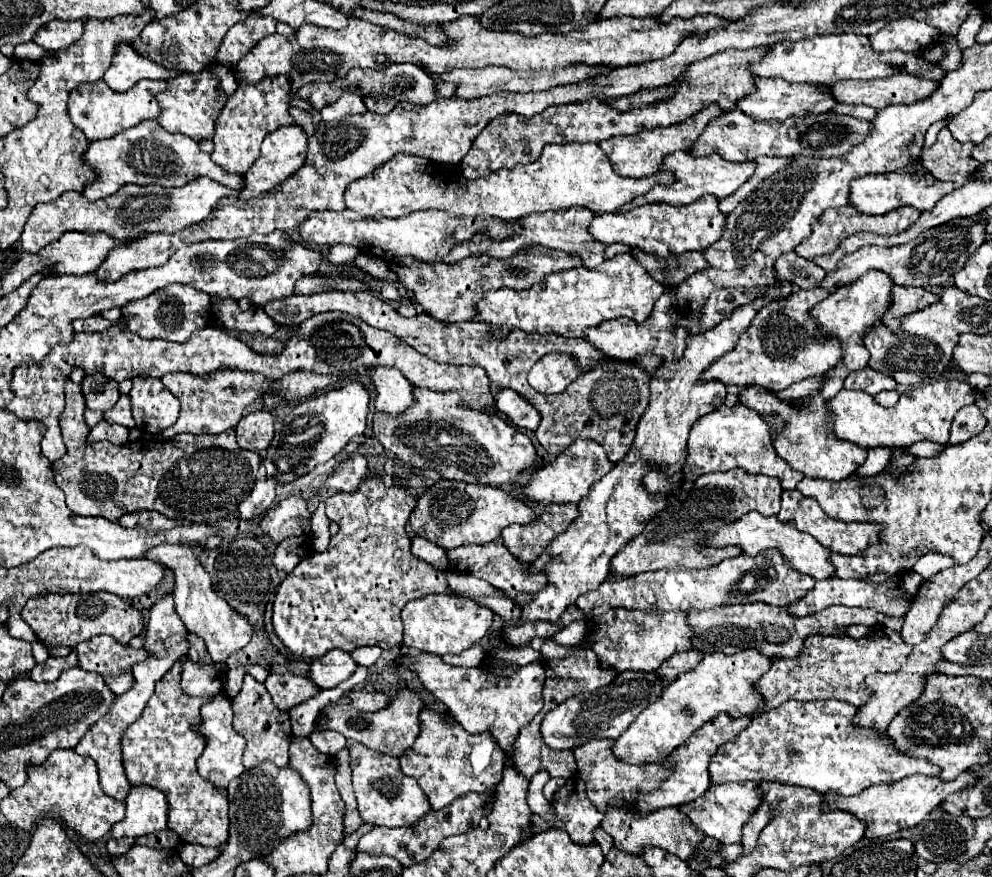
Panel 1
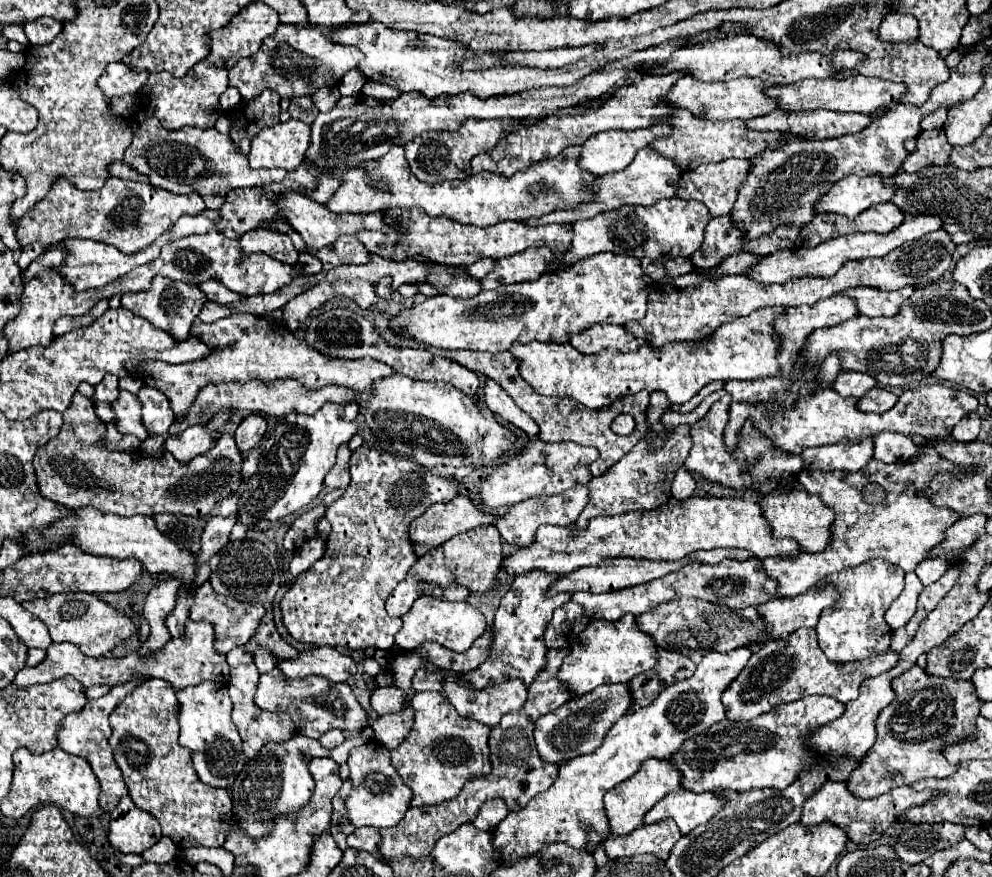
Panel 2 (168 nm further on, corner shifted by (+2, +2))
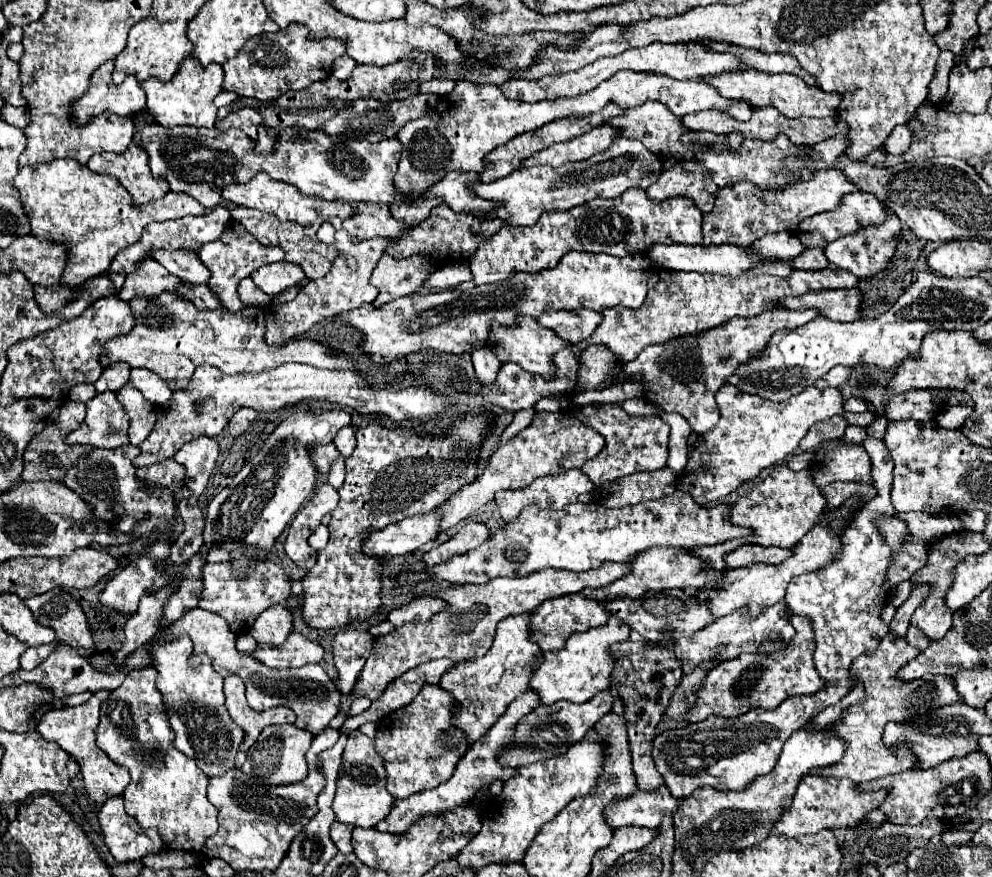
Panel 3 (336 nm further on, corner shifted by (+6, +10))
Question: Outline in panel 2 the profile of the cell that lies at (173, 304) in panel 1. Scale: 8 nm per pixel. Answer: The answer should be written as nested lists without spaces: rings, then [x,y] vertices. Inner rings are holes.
[[[155,276],[149,290],[129,292],[129,294],[125,294],[121,298],[123,308],[127,308],[133,314],[153,322],[153,326],[157,326],[157,328],[171,332],[173,338],[179,340],[179,342],[189,338],[189,328],[191,328],[193,320],[197,318],[197,314],[199,314],[199,310],[203,308],[205,302],[207,302],[207,298],[197,286],[185,284],[185,282],[173,282],[173,280],[165,278],[165,276]]]

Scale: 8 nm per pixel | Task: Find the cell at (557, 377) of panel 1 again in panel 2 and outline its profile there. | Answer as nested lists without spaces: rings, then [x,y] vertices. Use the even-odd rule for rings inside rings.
[[[761,308],[745,318],[719,326],[701,342],[673,342],[657,350],[651,346],[641,346],[641,350],[635,352],[617,352],[607,348],[599,354],[581,354],[569,342],[515,342],[509,352],[519,362],[521,378],[543,396],[567,396],[591,410],[601,410],[611,406],[617,398],[637,394],[641,390],[657,390],[663,392],[671,404],[685,404],[713,380],[753,380],[779,374],[777,342],[773,342],[771,334],[773,318],[781,316],[783,312],[785,310]]]

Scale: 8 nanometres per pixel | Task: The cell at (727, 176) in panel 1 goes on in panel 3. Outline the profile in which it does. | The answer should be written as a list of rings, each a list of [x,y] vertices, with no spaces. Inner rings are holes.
[[[617,138],[617,142],[613,142],[609,150],[595,154],[585,162],[573,162],[559,168],[551,168],[551,166],[521,168],[497,182],[473,186],[473,192],[481,198],[499,202],[499,208],[497,212],[493,212],[493,216],[505,220],[507,224],[533,226],[537,224],[537,218],[543,212],[571,210],[595,198],[617,198],[633,186],[641,186],[641,190],[647,190],[659,178],[661,172],[663,172],[663,162],[655,154],[645,150],[641,142],[629,138]]]

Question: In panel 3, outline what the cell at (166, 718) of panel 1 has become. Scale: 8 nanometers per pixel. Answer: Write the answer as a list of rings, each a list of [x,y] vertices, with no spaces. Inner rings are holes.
[[[153,668],[133,670],[133,672],[127,674],[125,682],[123,682],[117,690],[111,690],[109,698],[107,698],[107,700],[103,702],[103,706],[101,706],[101,722],[99,722],[99,726],[97,726],[97,746],[99,746],[113,762],[125,766],[125,768],[129,770],[129,774],[131,774],[131,782],[129,782],[129,786],[127,786],[125,792],[123,792],[125,810],[127,810],[131,816],[135,816],[135,820],[137,820],[141,826],[145,826],[145,828],[157,828],[167,848],[177,848],[177,850],[187,850],[187,852],[199,852],[199,848],[203,846],[203,842],[217,832],[217,808],[207,800],[207,784],[209,784],[209,778],[195,766],[195,762],[193,762],[191,758],[187,758],[183,752],[179,752],[179,750],[173,746],[173,730],[171,730],[171,726],[169,726],[169,718],[167,718],[167,712],[165,712],[165,700],[161,698],[161,692],[157,692],[155,680],[157,680],[157,670],[153,670]]]

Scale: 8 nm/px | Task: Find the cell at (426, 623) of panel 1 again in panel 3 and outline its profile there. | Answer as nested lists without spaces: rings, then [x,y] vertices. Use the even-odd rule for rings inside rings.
[[[423,596],[417,600],[411,600],[409,604],[403,604],[401,608],[395,608],[389,612],[389,622],[395,628],[401,628],[403,624],[429,624],[429,620],[437,614],[443,612],[445,606],[449,606],[447,602],[443,602],[441,598],[431,598],[431,596]]]

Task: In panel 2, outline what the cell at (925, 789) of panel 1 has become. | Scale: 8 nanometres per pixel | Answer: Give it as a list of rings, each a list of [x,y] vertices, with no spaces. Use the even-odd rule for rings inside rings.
[[[825,782],[815,794],[811,794],[805,804],[803,804],[803,812],[801,812],[801,824],[807,828],[819,826],[823,822],[831,822],[835,826],[839,826],[841,830],[845,830],[845,834],[855,842],[855,844],[871,844],[875,840],[881,838],[881,834],[893,824],[893,818],[897,818],[897,814],[901,814],[901,810],[907,810],[909,806],[919,806],[921,802],[929,802],[929,798],[933,798],[933,790],[921,790],[915,792],[909,786],[899,786],[889,790],[887,794],[881,794],[877,798],[857,798],[853,796],[845,782]]]

